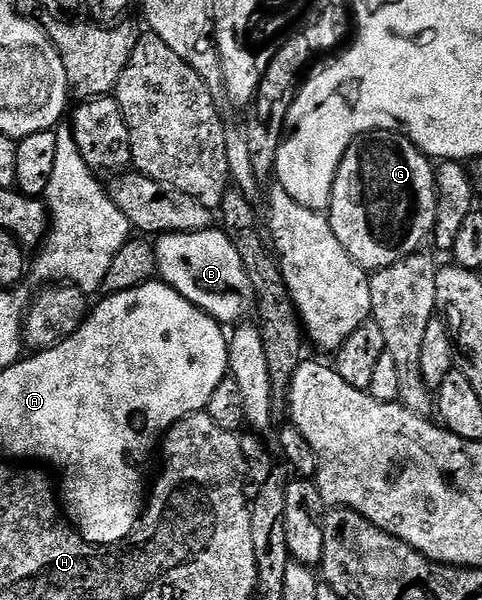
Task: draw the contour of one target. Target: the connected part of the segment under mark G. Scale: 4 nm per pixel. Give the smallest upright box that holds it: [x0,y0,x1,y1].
[326,130,436,272]

